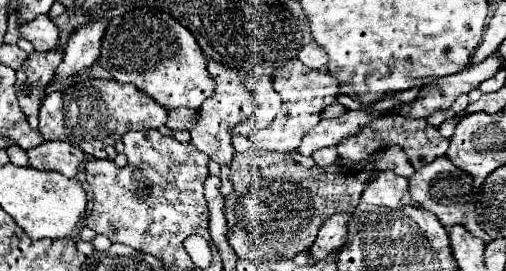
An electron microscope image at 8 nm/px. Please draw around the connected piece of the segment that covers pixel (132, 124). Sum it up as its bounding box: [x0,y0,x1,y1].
[39,79,167,159]

